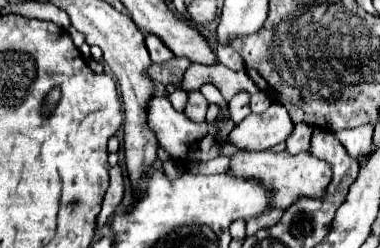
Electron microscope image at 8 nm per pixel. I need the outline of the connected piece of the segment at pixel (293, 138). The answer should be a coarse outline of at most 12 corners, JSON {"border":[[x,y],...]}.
{"border":[[298,123],[290,141],[286,141],[288,153],[310,151],[314,127]]}

